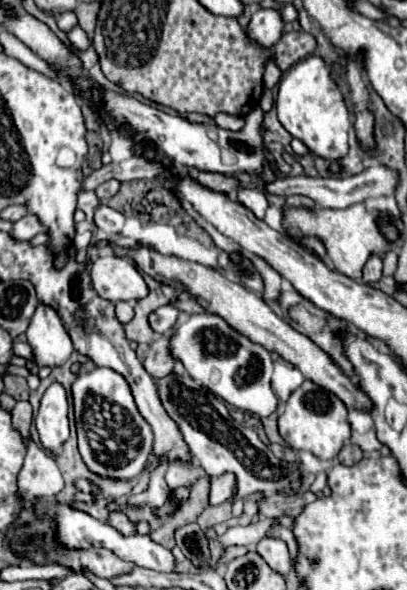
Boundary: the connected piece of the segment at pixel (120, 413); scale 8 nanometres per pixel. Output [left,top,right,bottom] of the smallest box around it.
[71,367,153,481]

